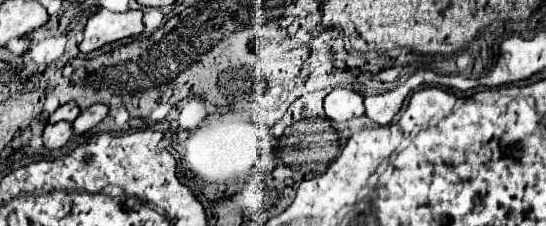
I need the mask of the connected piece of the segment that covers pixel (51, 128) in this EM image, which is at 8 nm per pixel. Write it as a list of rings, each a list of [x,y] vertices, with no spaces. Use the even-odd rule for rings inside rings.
[[[60,121],[56,125],[46,125],[42,139],[44,139],[44,147],[46,149],[60,149],[72,135],[72,125],[66,121]]]

